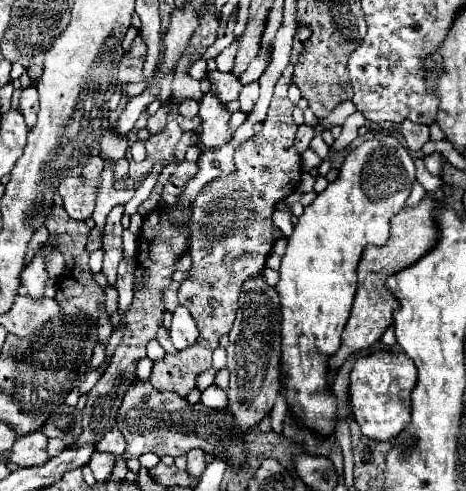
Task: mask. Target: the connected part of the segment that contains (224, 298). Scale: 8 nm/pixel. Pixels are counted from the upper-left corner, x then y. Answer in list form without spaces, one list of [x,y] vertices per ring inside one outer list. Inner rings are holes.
[[[299,23],[297,33],[293,37],[293,49],[291,49],[291,61],[287,65],[287,69],[283,71],[283,75],[279,77],[277,85],[275,85],[275,93],[271,99],[271,107],[267,111],[267,119],[263,121],[263,129],[261,133],[253,135],[251,139],[247,139],[245,143],[241,143],[235,149],[235,173],[221,173],[217,179],[209,181],[201,193],[197,195],[197,199],[193,201],[193,223],[191,223],[191,247],[189,247],[189,255],[193,259],[193,269],[189,271],[189,277],[181,283],[179,287],[179,301],[183,307],[189,309],[189,313],[193,315],[197,327],[201,329],[201,335],[197,339],[197,343],[189,349],[183,349],[175,355],[165,355],[163,361],[157,361],[153,365],[153,375],[151,375],[151,383],[153,387],[157,387],[159,391],[173,391],[179,393],[181,397],[185,397],[193,387],[195,387],[195,379],[201,371],[211,367],[211,353],[213,349],[219,345],[219,337],[227,335],[233,321],[235,321],[235,313],[237,313],[237,299],[239,299],[239,291],[243,287],[243,283],[251,277],[251,273],[257,273],[265,267],[265,259],[273,247],[273,223],[271,223],[271,213],[275,211],[277,203],[283,201],[285,197],[289,197],[295,189],[297,183],[301,181],[301,155],[295,147],[295,133],[297,133],[297,123],[291,117],[293,111],[293,103],[287,97],[287,87],[291,85],[291,77],[293,77],[293,67],[297,65],[297,59],[303,51],[305,39],[309,39],[309,29],[305,25]]]

